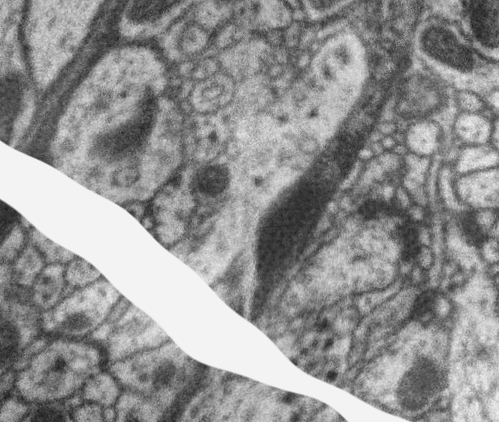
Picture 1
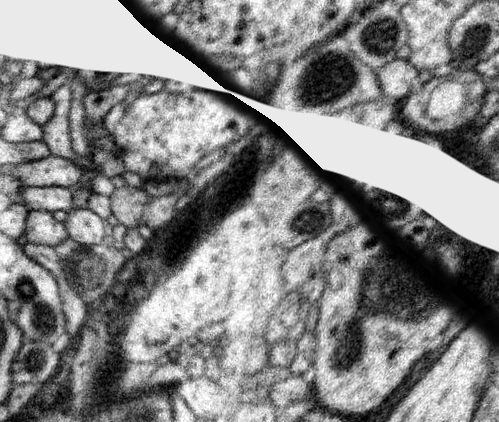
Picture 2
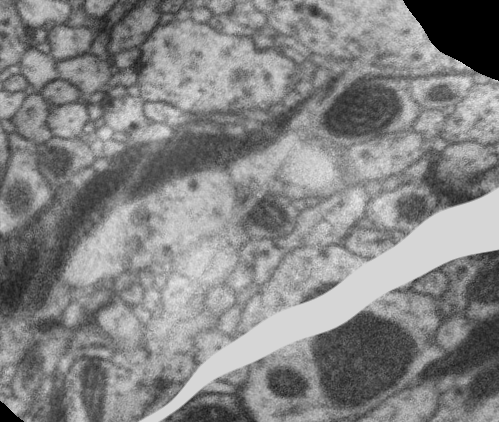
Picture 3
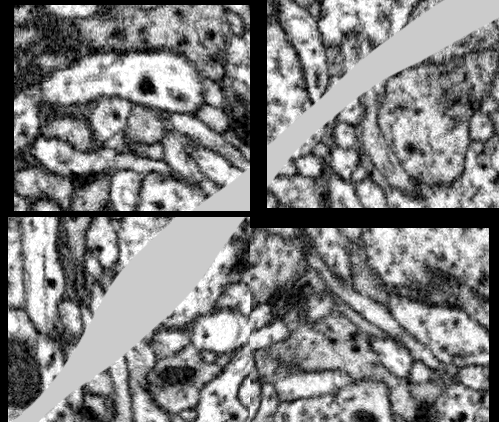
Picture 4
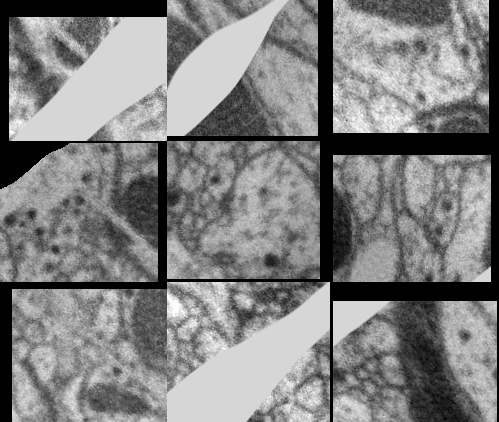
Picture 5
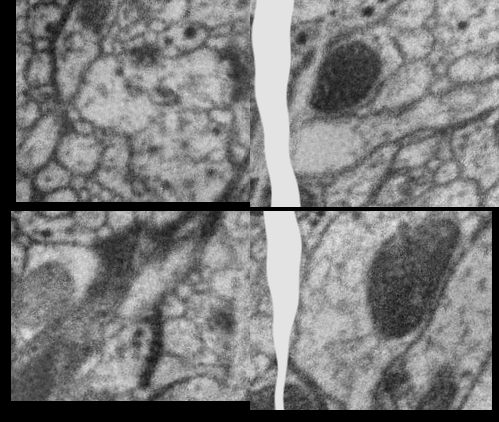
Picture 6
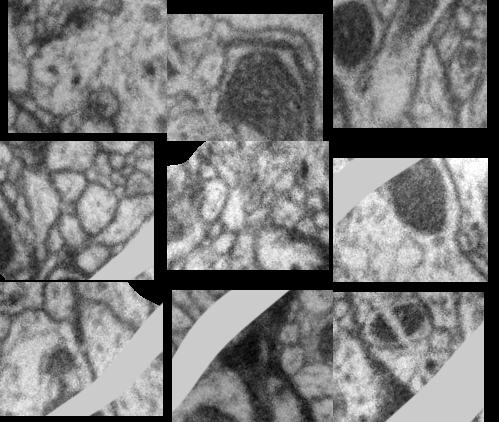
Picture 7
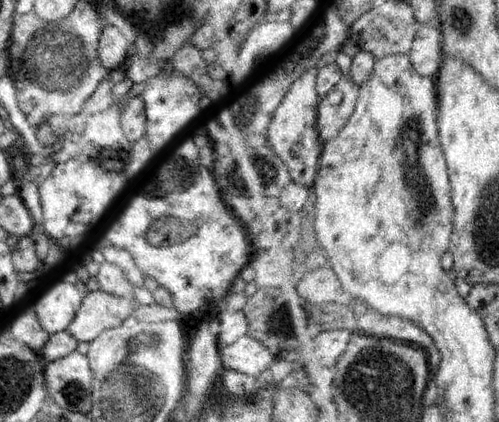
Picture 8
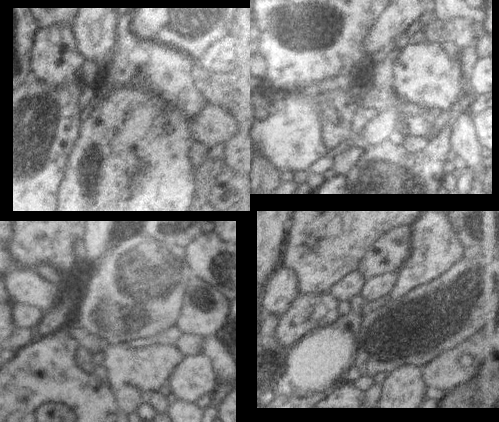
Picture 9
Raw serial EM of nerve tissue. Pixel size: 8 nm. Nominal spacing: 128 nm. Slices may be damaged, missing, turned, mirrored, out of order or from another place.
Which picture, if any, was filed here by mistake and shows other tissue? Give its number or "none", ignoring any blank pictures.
4

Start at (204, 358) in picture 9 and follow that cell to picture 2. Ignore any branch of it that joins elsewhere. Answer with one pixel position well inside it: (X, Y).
(83, 225)

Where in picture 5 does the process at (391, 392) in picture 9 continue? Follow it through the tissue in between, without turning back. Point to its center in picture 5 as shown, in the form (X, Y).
(360, 173)

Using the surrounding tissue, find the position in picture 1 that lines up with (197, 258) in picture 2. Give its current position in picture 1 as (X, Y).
(312, 147)

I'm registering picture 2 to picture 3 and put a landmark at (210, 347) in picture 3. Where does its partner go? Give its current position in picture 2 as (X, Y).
(281, 385)

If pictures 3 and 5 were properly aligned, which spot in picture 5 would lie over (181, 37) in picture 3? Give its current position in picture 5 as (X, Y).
(231, 240)

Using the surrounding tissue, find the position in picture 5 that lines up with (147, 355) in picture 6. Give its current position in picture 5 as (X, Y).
(37, 393)

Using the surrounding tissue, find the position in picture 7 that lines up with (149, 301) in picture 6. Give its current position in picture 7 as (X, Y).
(280, 372)

